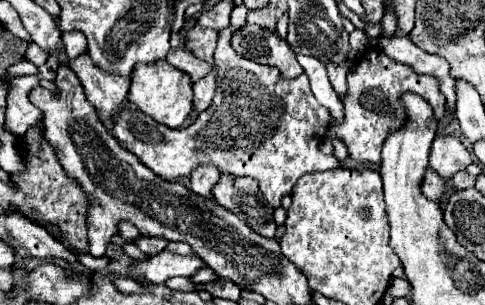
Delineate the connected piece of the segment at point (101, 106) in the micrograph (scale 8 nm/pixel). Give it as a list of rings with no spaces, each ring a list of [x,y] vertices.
[[[82,54],[76,60],[72,60],[70,68],[76,72],[78,80],[82,82],[86,100],[94,104],[98,118],[112,132],[114,118],[122,110],[122,104],[128,96],[130,80],[126,76],[114,76],[102,72],[92,64],[88,54]]]

